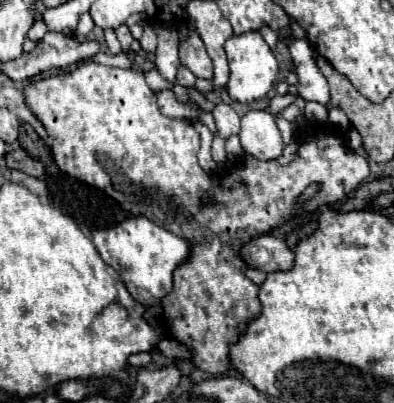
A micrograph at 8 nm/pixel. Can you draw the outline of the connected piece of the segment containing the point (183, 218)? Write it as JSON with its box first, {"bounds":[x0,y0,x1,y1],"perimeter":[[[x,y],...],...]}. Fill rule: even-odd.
{"bounds":[24,61,370,375],"perimeter":[[[90,61],[68,73],[30,83],[24,89],[24,95],[28,107],[52,137],[52,155],[64,173],[98,187],[106,195],[114,197],[128,213],[144,215],[172,233],[186,235],[192,241],[190,261],[174,271],[174,289],[164,297],[162,307],[168,321],[168,335],[192,347],[194,365],[210,375],[222,375],[232,367],[230,347],[238,341],[242,329],[246,329],[246,325],[260,315],[258,285],[244,275],[246,265],[238,257],[240,243],[268,233],[294,215],[342,201],[370,173],[368,159],[348,149],[340,131],[328,131],[320,129],[320,125],[312,125],[316,129],[308,129],[308,137],[300,139],[298,157],[286,167],[280,167],[276,161],[246,157],[242,165],[228,175],[208,175],[196,159],[200,135],[192,121],[162,115],[156,103],[156,93],[146,85],[144,75],[134,69],[106,67]],[[314,181],[322,185],[320,193],[306,205],[296,207],[300,193]]]}

